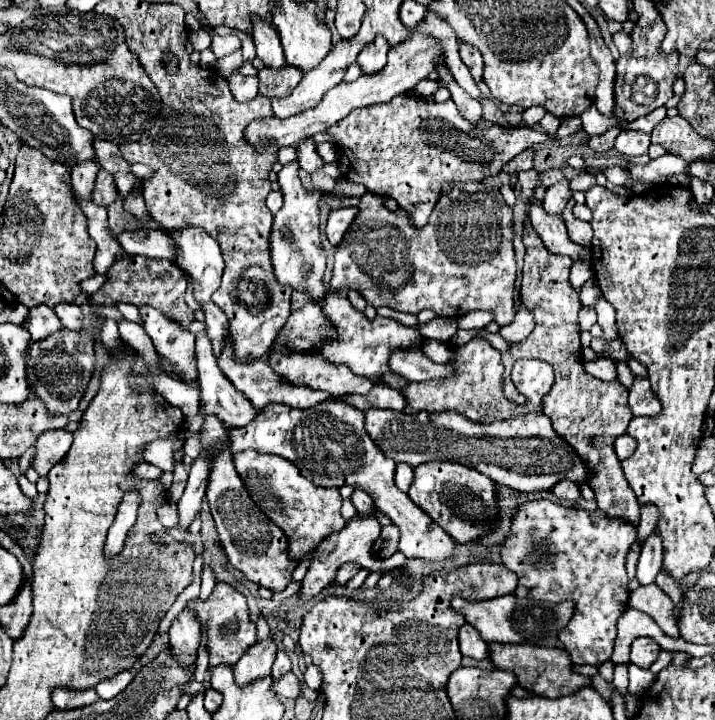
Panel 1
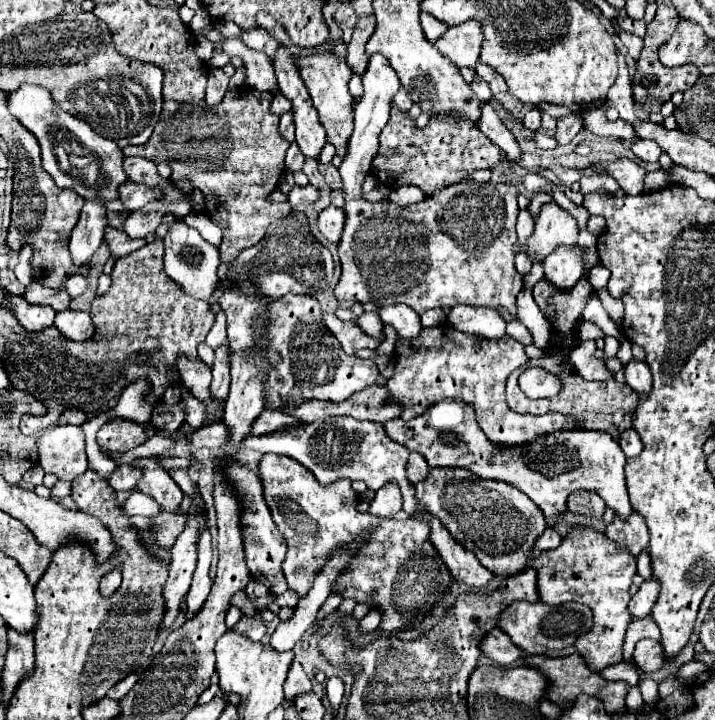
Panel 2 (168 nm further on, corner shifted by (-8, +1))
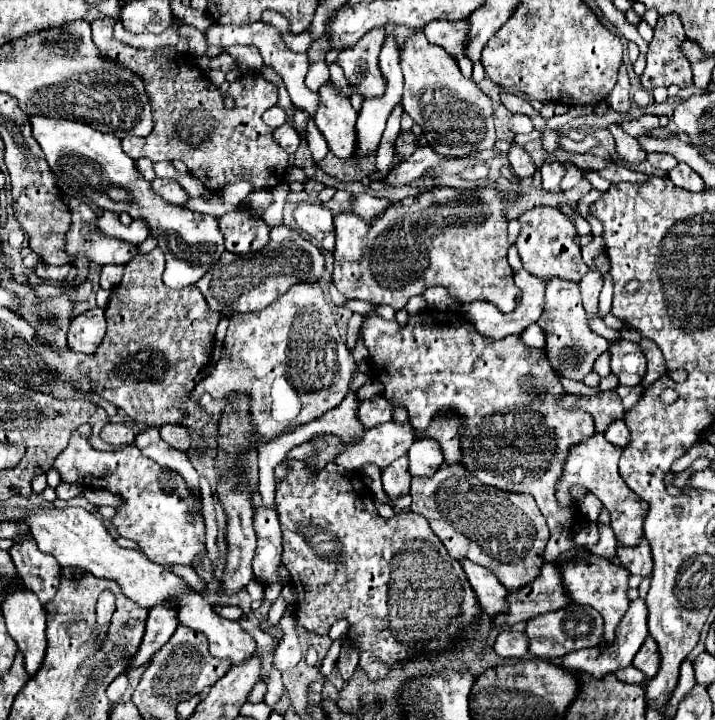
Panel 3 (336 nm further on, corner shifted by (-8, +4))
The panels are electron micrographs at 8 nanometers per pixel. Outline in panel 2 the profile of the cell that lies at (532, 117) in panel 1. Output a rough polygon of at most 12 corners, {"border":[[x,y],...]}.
{"border":[[532,108],[522,126],[536,132],[540,130],[542,112]]}

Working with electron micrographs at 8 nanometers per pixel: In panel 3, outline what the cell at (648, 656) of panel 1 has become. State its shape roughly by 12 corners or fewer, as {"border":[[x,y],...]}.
{"border":[[652,637],[636,653],[632,665],[652,679],[660,669],[658,645]]}

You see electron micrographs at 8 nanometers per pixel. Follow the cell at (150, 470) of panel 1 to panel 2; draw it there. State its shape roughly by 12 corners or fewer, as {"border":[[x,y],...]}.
{"border":[[120,464],[110,476],[114,490],[130,490],[138,484],[138,470]]}

